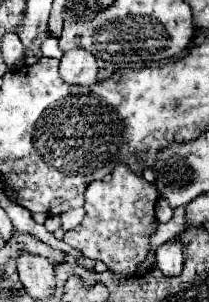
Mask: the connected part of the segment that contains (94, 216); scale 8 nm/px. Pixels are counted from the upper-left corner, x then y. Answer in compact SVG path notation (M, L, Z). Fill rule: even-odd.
M116 165L110 181L94 181L86 189L86 215L78 227L64 233L64 243L80 249L84 257L92 261L102 261L110 271L132 277L138 265L150 255L150 237L156 231L154 205L158 201L156 189L136 177L126 165Z

